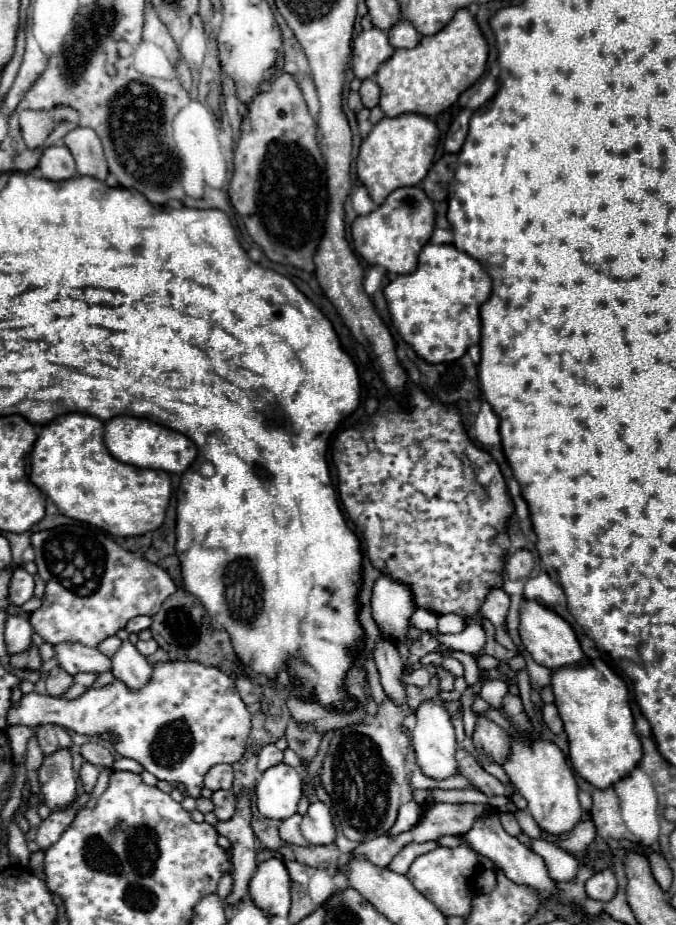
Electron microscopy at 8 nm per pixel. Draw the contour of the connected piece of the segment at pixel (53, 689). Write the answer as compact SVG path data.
M55 666L47 678L47 694L49 696L61 696L71 684L73 684L73 676L67 674L61 666Z

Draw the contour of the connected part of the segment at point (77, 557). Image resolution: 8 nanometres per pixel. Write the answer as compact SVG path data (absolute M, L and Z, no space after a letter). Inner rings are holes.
M71 524L45 532L35 532L31 536L31 544L35 550L35 564L39 568L37 574L47 584L41 608L31 614L31 626L33 632L43 638L43 642L49 642L53 646L59 642L81 642L85 646L97 646L105 638L115 636L121 628L125 628L131 618L141 614L155 616L161 608L161 602L169 594L173 594L173 590L177 590L175 582L165 570L121 548L103 530L97 530L95 526Z

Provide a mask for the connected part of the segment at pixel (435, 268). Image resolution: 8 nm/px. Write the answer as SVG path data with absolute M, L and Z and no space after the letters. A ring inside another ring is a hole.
M427 242L419 254L417 268L411 274L401 274L395 280L391 280L383 288L391 322L401 334L401 338L427 362L439 364L439 362L451 362L461 358L469 346L479 344L481 338L481 318L479 308L487 302L491 296L491 278L481 268L481 264L471 258L469 254L457 250L453 244L431 244Z

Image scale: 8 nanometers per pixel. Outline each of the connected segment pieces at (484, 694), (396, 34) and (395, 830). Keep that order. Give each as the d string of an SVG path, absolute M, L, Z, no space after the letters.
M483 680L481 684L481 698L485 698L493 708L503 710L503 696L507 694L507 684L503 680Z
M399 20L395 26L387 30L387 34L393 48L413 48L421 38L421 34L413 28L409 20Z
M407 800L401 808L399 808L399 816L397 816L397 822L391 826L391 830L387 832L387 836L397 836L401 832L407 832L411 830L419 820L419 804L415 804L413 800Z

